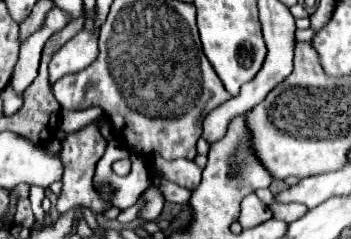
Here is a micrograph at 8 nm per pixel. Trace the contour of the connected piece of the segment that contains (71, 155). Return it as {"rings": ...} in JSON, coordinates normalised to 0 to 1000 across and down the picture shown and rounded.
{"rings":[[[262,506],[262,515],[251,515],[245,531],[234,531],[234,540],[222,540],[217,556],[194,556],[188,565],[188,582],[174,594],[177,628],[174,657],[182,665],[182,791],[177,791],[177,808],[171,808],[171,824],[165,824],[165,849],[160,849],[160,874],[171,883],[171,891],[188,891],[194,874],[205,874],[205,866],[228,866],[228,774],[234,774],[234,799],[239,799],[239,816],[245,816],[245,833],[234,833],[239,841],[239,858],[234,866],[251,866],[251,874],[262,874],[262,883],[291,883],[291,874],[302,874],[302,849],[274,816],[274,799],[268,799],[268,782],[262,782],[262,741],[268,741],[268,690],[274,690],[276,674],[296,649],[296,623],[302,623],[302,582],[285,565],[285,540],[279,540],[279,523],[274,523],[274,506]]]}

